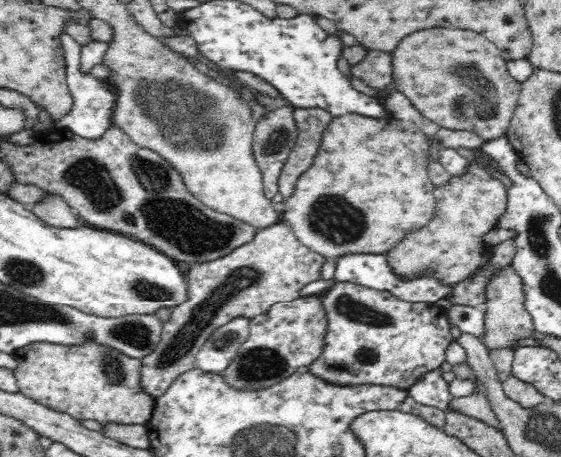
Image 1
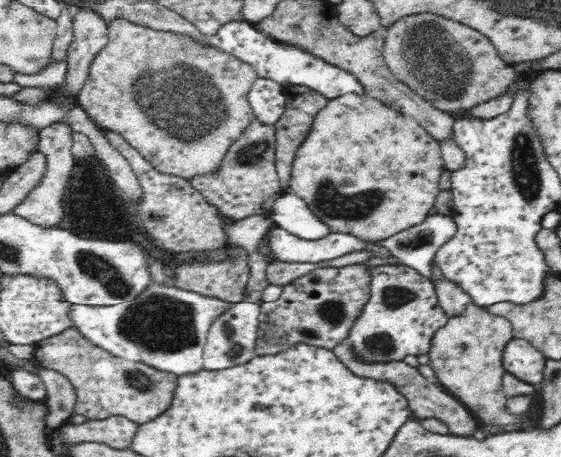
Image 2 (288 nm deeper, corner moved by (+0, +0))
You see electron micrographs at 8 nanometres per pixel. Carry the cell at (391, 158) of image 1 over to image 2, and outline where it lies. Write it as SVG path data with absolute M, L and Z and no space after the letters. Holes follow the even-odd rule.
M344 94L328 100L328 104L316 114L312 130L298 146L288 192L304 198L310 210L328 224L332 232L352 234L368 244L422 224L440 194L438 182L444 170L446 162L442 146L424 126L420 126L420 122L390 110L384 102L366 94Z

